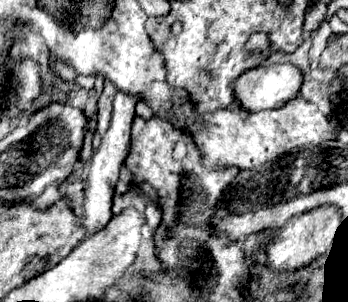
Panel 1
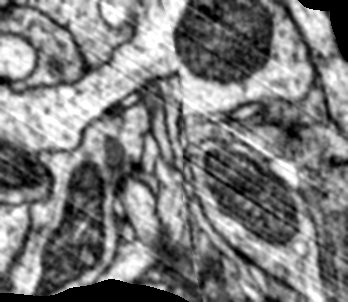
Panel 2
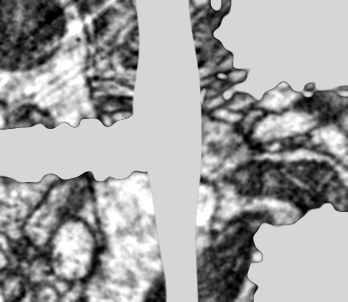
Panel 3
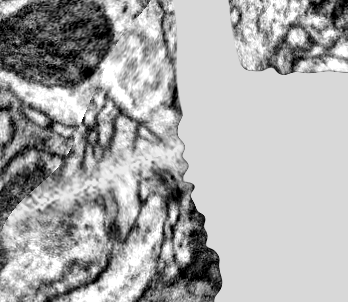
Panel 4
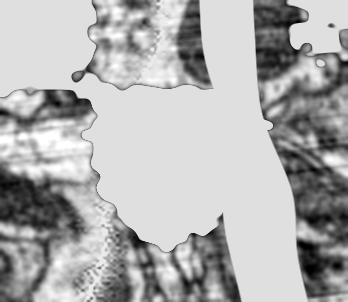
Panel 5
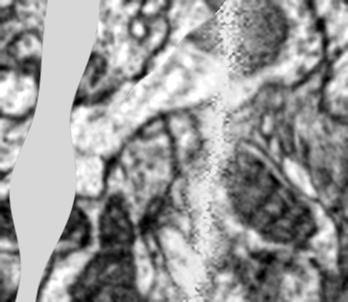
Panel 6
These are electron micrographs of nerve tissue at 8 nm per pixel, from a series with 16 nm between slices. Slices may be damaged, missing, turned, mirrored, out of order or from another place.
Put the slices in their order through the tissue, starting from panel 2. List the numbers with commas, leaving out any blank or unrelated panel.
2, 3, 5, 6, 4, 1

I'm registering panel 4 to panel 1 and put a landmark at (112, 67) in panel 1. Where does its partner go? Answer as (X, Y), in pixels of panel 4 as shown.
(118, 82)

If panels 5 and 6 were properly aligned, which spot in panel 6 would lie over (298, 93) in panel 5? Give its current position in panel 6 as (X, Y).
(270, 92)

